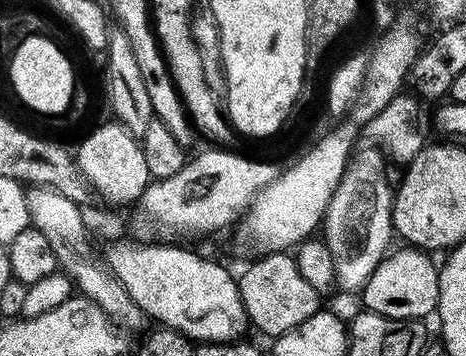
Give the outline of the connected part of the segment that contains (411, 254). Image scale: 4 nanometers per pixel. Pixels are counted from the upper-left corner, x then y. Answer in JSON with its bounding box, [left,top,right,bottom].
[359,246,439,320]

